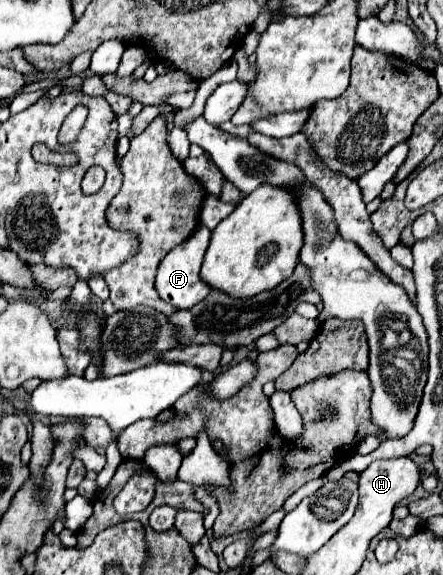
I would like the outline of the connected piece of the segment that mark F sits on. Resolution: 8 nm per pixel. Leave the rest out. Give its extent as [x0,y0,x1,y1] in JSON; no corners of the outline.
[156,224,210,310]

